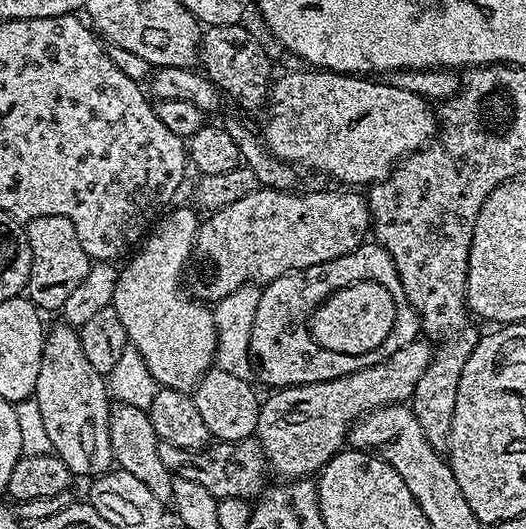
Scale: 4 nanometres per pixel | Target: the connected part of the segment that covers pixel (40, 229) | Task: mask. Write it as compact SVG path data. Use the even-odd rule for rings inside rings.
M37 216L31 222L26 223L27 243L31 253L31 271L27 277L25 287L26 297L30 298L33 305L39 307L40 311L55 310L62 311L65 300L77 289L77 284L89 276L93 265L93 259L81 248L81 236L77 236L77 228L65 216Z

